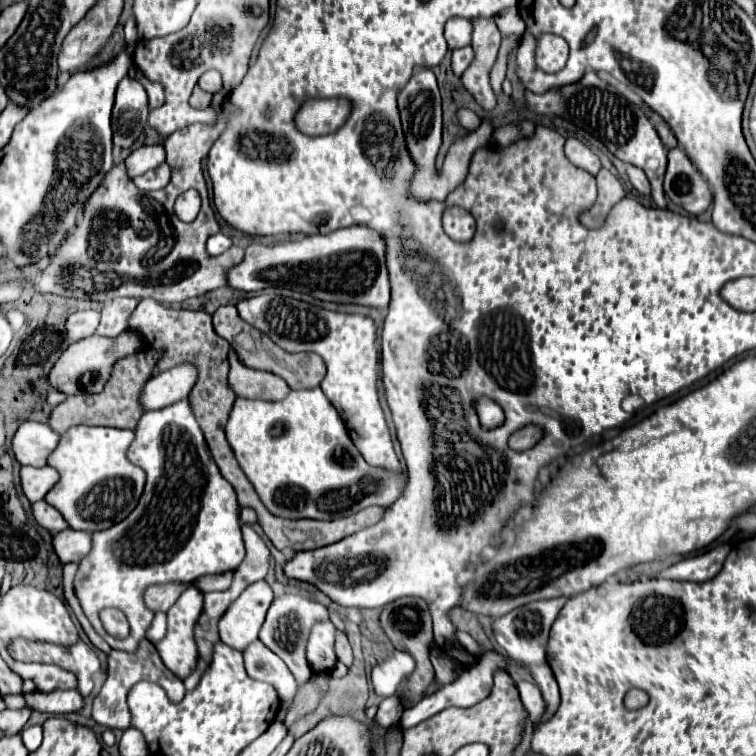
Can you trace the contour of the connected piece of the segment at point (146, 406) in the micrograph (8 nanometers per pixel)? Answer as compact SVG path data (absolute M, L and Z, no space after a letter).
M183 363L149 379L143 385L139 403L143 411L157 411L177 401L183 401L193 385L195 385L195 367L191 367L191 363Z

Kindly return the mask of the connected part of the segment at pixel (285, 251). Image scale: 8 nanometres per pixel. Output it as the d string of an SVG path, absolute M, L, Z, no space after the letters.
M345 227L327 235L303 237L295 243L259 245L245 249L241 263L227 271L227 285L241 291L259 291L267 287L285 287L297 293L307 293L321 301L341 305L363 305L387 309L389 305L389 275L385 267L385 243L367 227Z

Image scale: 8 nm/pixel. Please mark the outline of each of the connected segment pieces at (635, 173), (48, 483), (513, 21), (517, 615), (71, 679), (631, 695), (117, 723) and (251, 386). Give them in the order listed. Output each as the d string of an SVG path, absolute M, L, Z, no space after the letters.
M627 165L627 175L629 175L631 185L633 185L639 193L643 193L643 195L651 193L651 185L649 185L645 173L643 173L639 167L635 167L635 165Z
M21 467L19 471L19 477L21 477L21 489L23 489L23 495L35 503L35 501L41 501L47 491L57 483L57 471L53 467Z
M509 7L507 11L501 11L497 17L495 17L499 29L505 33L505 35L523 35L525 33L525 23L523 19L519 17L519 11L517 7Z
M565 597L559 599L547 599L547 601L535 601L535 603L527 603L511 613L507 613L505 617L495 619L493 623L493 631L495 631L495 641L499 643L499 647L515 661L521 661L529 667L529 673L535 677L543 699L547 703L547 713L543 715L543 721L547 721L559 707L559 689L557 689L557 681L553 677L551 667L547 665L547 639L549 639L549 631L551 625L555 621L555 617L559 615L559 609L563 607Z
M21 663L15 667L15 671L23 679L31 679L35 683L35 689L43 693L77 687L77 677L69 671L63 671L61 667L43 665L43 663Z
M631 689L631 691L625 695L625 707L627 707L627 709L639 709L639 707L645 707L645 705L647 705L647 693L645 693L645 691Z
M143 639L139 643L139 649L135 653L123 653L123 651L111 651L109 653L109 667L107 667L107 681L103 683L99 695L95 697L93 701L93 719L99 723L99 725L105 725L109 729L129 729L131 727L131 713L129 713L129 707L125 703L125 697L129 693L129 689L139 683L139 681L153 681L153 683L159 683L165 691L167 691L167 697L171 703L179 703L183 697L185 697L185 687L183 687L183 681L173 675L165 663L161 661L155 645L149 641L149 639Z
M229 353L229 363L231 363L231 371L229 371L229 385L235 393L235 397L243 397L243 399L263 399L263 401L281 401L283 397L287 397L287 393L291 391L289 385L267 371L257 371L257 369L247 369L243 367L235 353Z

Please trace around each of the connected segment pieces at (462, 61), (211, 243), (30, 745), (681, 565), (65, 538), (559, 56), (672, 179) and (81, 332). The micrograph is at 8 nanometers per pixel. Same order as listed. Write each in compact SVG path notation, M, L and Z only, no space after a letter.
M463 47L463 49L455 49L453 51L453 59L451 59L451 69L457 77L463 75L463 71L469 67L469 63L473 61L473 49L471 47Z
M215 233L215 235L211 235L211 237L207 239L207 253L209 253L211 257L221 255L221 253L227 251L229 247L231 247L231 239L229 239L227 235L223 235L223 233Z
M33 725L33 727L27 727L27 729L21 731L21 737L23 737L27 751L35 751L35 731L41 731L41 727Z
M727 543L717 545L701 555L693 555L693 557L687 557L687 559L675 563L673 567L665 569L661 573L661 577L683 579L683 581L709 581L721 571L727 553L729 553Z
M65 529L57 535L53 535L53 549L55 549L61 563L79 561L91 549L91 533Z
M543 33L539 35L537 39L537 47L535 47L535 63L543 63L541 67L559 67L563 69L563 65L567 63L567 53L569 53L569 47L565 43L565 39L557 37L557 35L551 35L551 33Z
M679 147L669 149L667 159L669 165L665 173L665 195L691 215L705 213L713 201L709 183Z
M77 311L77 313L71 313L67 317L65 331L67 331L67 337L71 341L77 341L77 339L93 335L97 325L99 325L99 313L97 311Z

